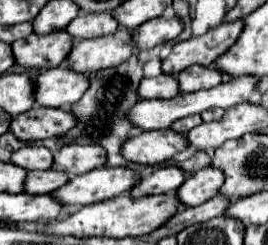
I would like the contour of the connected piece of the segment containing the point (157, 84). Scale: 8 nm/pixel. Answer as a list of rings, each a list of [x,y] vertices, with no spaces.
[[[159,75],[159,77],[145,77],[139,85],[139,97],[141,99],[171,99],[177,97],[179,81],[173,75]]]

